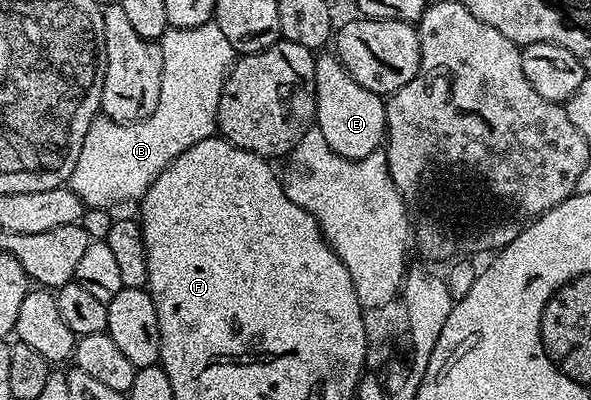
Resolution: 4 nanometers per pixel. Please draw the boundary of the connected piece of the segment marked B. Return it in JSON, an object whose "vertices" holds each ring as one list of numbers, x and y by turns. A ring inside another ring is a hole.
{"vertices":[[214,20,205,22,201,27,185,27,184,29,167,28,158,42,163,56,161,71,161,99,157,99,157,107,153,107,153,115,140,121,130,121,123,125,120,121,111,121,108,117,97,115,89,123,89,131,85,131,85,143,81,143,81,155,77,155,77,164,66,188,72,189,89,209,110,210,111,205,119,205,122,201,135,201,147,194,147,189,193,143,208,140,216,132,217,103,221,103,221,91,227,73,237,60,237,54,229,39,215,25]]}

